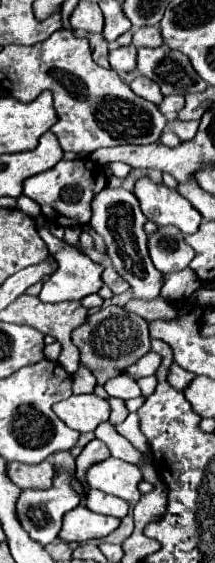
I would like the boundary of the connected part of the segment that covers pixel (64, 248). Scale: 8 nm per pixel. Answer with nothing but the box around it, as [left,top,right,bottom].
[39,229,103,303]

